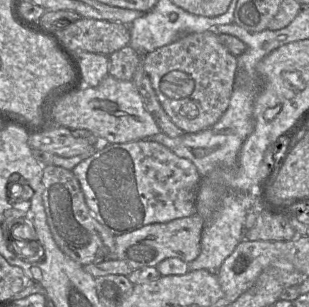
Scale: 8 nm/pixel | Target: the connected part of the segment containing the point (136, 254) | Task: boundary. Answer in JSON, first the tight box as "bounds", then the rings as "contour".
{"bounds":[114,214,205,269],"contour":[[[199,214],[166,223],[153,223],[129,233],[115,236],[114,259],[125,261],[133,269],[156,267],[167,258],[194,261],[201,251],[201,236],[205,222]]]}

